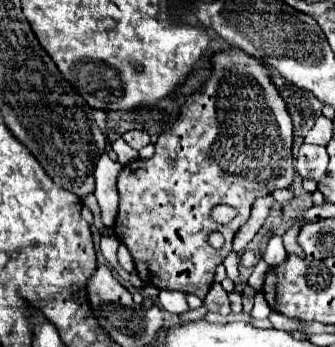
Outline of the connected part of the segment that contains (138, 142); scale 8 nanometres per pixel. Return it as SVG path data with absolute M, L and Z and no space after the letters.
M140 129L126 131L122 137L124 137L124 141L126 141L126 143L130 143L136 151L140 151L144 145L148 145L148 143L150 143L148 133L146 133L146 131L140 131Z

